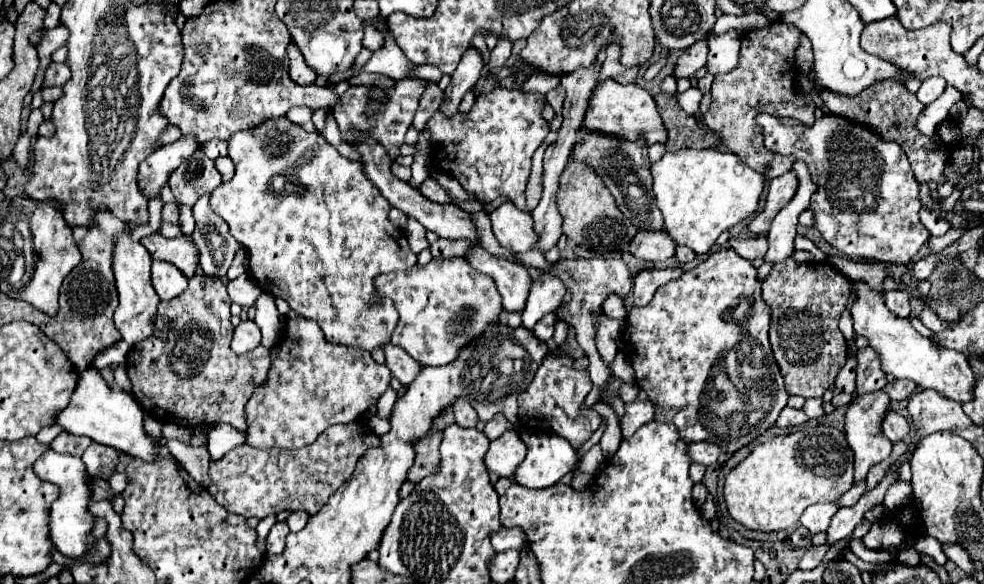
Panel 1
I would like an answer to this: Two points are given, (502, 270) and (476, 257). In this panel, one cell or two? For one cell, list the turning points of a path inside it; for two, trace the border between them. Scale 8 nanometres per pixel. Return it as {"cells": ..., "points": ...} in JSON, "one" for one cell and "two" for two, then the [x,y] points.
{"cells":"one","points":[[488,265]]}

